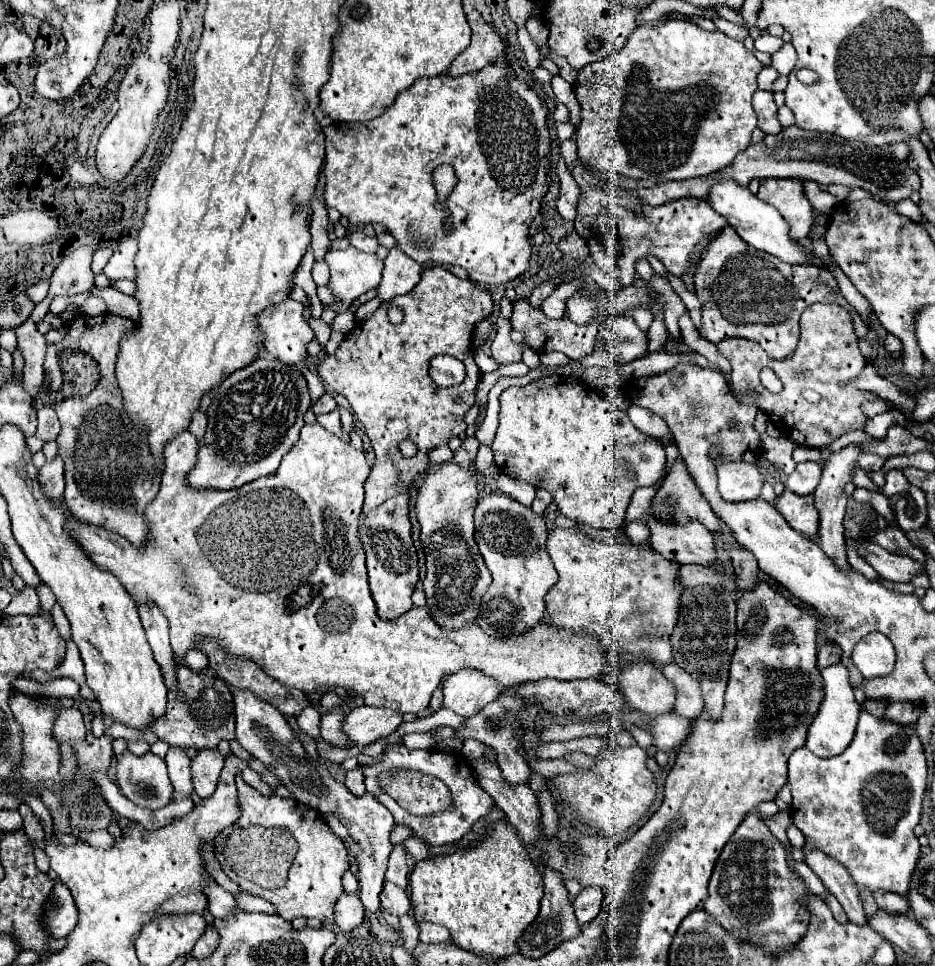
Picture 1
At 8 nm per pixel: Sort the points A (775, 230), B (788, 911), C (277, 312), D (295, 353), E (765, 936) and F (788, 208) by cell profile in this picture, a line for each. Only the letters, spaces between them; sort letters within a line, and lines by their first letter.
A
B E
C D
F

